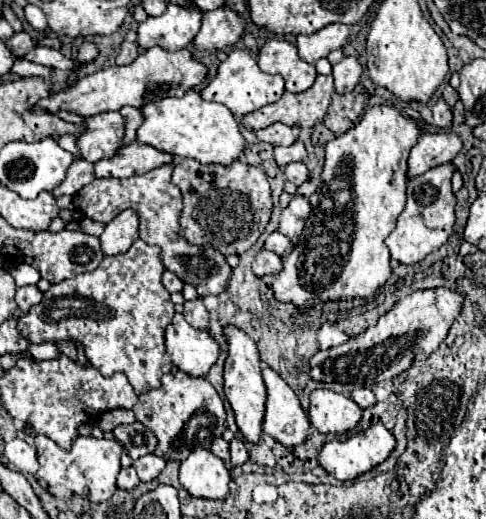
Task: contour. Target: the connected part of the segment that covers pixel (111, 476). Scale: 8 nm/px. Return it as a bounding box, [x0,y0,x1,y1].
[35,436,121,502]

